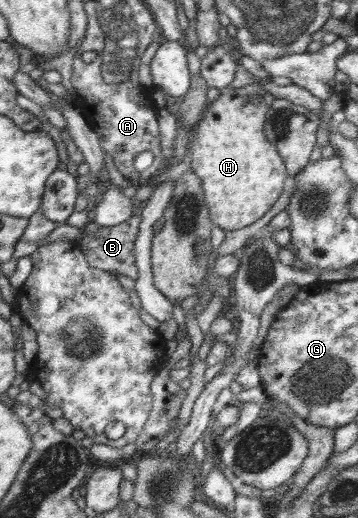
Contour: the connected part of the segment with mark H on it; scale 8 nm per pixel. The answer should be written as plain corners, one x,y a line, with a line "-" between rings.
255,83
223,91
205,108
195,127
190,167
201,178
210,219
224,231
257,222
290,184
285,161
263,132
267,110
275,99

